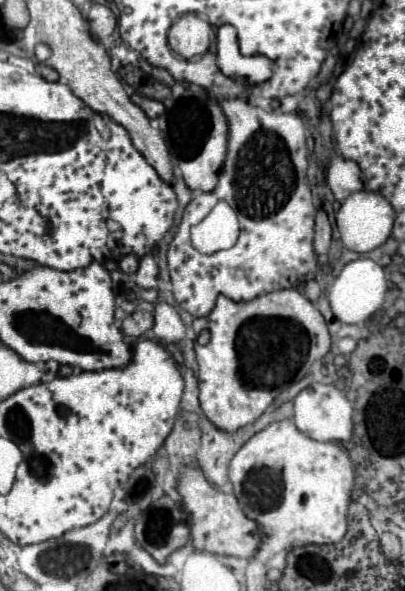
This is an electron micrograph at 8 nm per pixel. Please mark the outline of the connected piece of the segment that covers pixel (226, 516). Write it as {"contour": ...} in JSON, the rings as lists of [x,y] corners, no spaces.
{"contour":[[[186,467],[180,475],[178,491],[184,497],[184,509],[190,513],[190,537],[192,545],[198,551],[210,551],[210,553],[222,553],[222,555],[234,555],[234,557],[254,557],[264,535],[260,531],[260,525],[246,517],[238,505],[238,499],[232,493],[222,493],[214,489],[198,469]]]}

